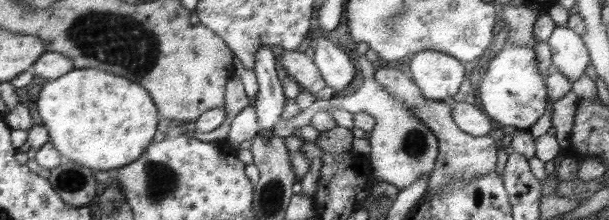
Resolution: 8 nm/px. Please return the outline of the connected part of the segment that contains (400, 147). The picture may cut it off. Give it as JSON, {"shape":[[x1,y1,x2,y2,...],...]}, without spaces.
{"shape":[[355,54,359,61,361,86,351,96,333,96,327,100,316,100,309,107,300,111,297,116,280,121,274,128,274,136,291,137,294,130,309,125,310,119,317,112,332,112,339,108,347,112,366,112,375,118,374,129,367,135,370,145,371,166,374,168,376,178,380,178,389,184,396,186,399,191,415,184,420,176,429,178,434,171,438,158,439,142,435,132,426,124,423,124,414,114,406,108,402,100,397,100,390,95,374,79,374,67,365,54]]}

